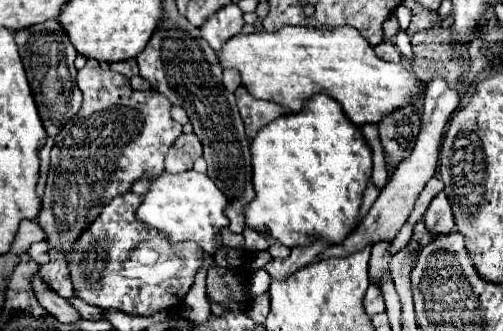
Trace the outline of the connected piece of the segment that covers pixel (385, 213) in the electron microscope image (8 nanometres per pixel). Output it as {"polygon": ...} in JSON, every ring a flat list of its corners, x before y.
{"polygon":[[435,73,435,77,425,85,421,131,417,135,417,141,415,141,413,151,409,153,409,157,405,157,399,163,399,167,391,175,389,183,385,185,385,189,377,197,377,201,373,203,373,207,369,209,369,213,365,215,365,219,359,223,359,227,343,243,331,245,329,249,325,249,323,255,319,255,319,259,327,259,327,257,347,257,347,255,355,253,357,249,363,249,363,245,369,245,369,243,373,245,375,241,393,239,399,233,399,229,407,221,409,213,413,211,415,201,417,201,419,193,423,191,425,183,435,175,437,161,439,161,439,149,441,149,441,137,443,137,443,131,445,131,445,125,449,123,449,119,451,119,453,111,459,107,459,103,461,103,459,89,449,87,447,79,443,75,439,75,439,73]]}

